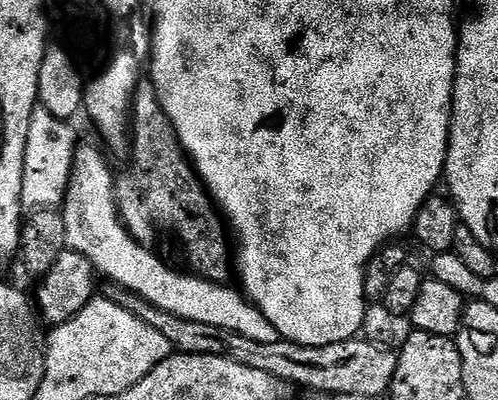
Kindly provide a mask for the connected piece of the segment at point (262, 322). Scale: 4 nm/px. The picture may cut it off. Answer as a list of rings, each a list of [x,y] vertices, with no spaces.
[[[81,142],[76,148],[76,157],[72,166],[72,179],[68,182],[68,192],[62,204],[66,221],[66,241],[69,248],[82,253],[96,267],[97,272],[107,280],[138,293],[152,305],[174,313],[174,317],[186,321],[203,321],[221,329],[230,329],[233,333],[242,333],[242,337],[251,337],[254,341],[278,341],[281,337],[278,329],[266,321],[266,317],[239,290],[232,285],[212,283],[208,279],[191,273],[183,275],[172,267],[167,267],[152,252],[151,246],[139,243],[124,226],[116,206],[116,188],[114,174],[108,168],[104,155],[96,147]]]

